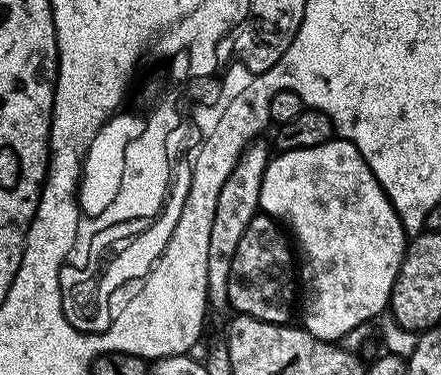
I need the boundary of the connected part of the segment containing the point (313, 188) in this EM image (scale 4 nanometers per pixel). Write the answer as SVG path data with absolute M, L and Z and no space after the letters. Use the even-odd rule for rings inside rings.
M331 139L316 147L271 156L264 171L264 183L260 183L258 208L279 223L287 221L289 232L292 237L294 232L302 248L302 289L306 294L302 301L300 297L301 328L321 341L337 342L338 333L350 333L360 328L389 306L390 292L406 257L408 234L376 175L372 175L368 163L364 163L353 143Z

